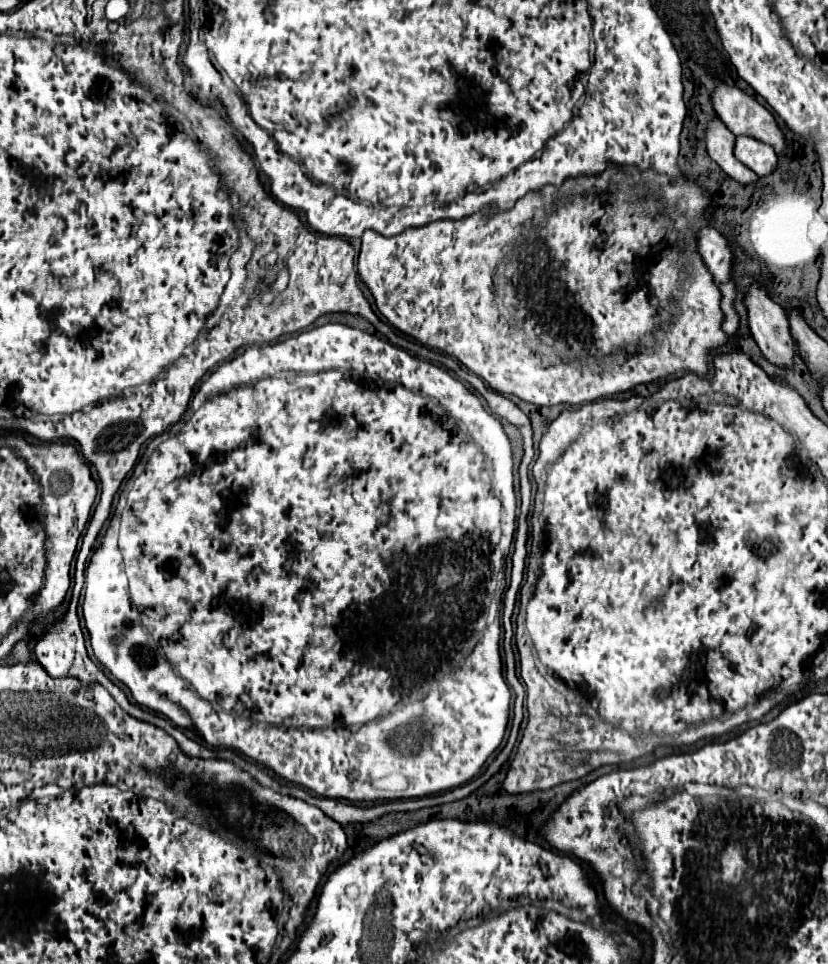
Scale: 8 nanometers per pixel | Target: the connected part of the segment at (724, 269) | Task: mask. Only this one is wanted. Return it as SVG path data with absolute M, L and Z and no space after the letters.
M704 226L698 230L696 244L698 244L698 254L702 256L702 262L706 264L708 272L712 274L716 286L730 282L732 252L726 244L726 238L718 230Z

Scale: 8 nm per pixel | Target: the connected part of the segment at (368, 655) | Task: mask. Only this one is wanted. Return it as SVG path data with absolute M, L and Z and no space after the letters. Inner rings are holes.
M344 324L318 326L286 338L276 346L278 350L274 350L274 346L272 350L246 350L234 360L224 362L200 384L192 400L192 410L196 410L202 402L204 404L176 436L164 440L152 452L144 474L136 478L134 488L128 492L128 506L134 518L124 516L122 512L122 524L116 518L111 519L100 548L86 566L84 620L90 632L92 650L98 662L130 688L136 704L164 714L180 728L194 726L208 744L240 750L286 780L310 788L318 796L342 798L348 802L384 802L422 798L462 786L480 772L488 756L500 746L508 724L510 690L502 678L498 646L500 624L498 616L494 622L486 622L486 610L492 604L496 584L500 584L500 592L506 588L498 574L504 572L502 554L506 558L516 530L512 448L502 430L504 424L510 423L492 413L482 394L475 391L481 400L468 383L458 379L443 364L441 367L452 376L438 368L440 360L434 366L434 362L430 364L414 358L378 336ZM442 568L458 568L458 624L456 584L452 580L454 570ZM126 576L134 604L138 600L138 610L131 604L130 594L126 594ZM396 702L400 704L400 732L398 718L390 716Z

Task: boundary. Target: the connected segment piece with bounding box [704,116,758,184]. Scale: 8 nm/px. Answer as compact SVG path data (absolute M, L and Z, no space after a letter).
M714 116L708 120L706 126L706 134L704 134L704 142L706 142L706 150L708 156L734 180L742 182L742 184L750 184L756 182L758 176L752 170L746 170L742 166L742 162L738 162L732 154L732 146L734 146L734 134L726 128L726 124Z

